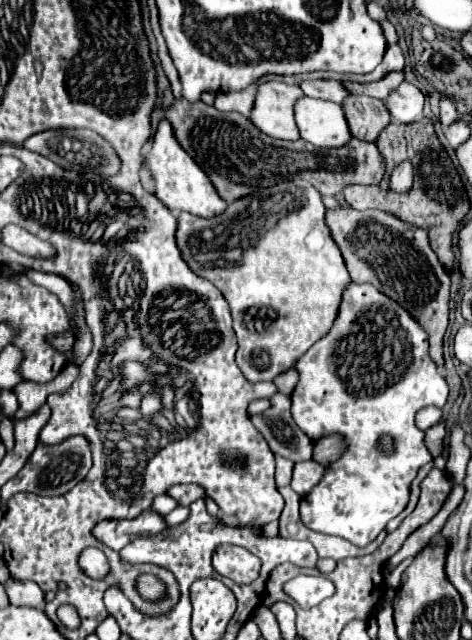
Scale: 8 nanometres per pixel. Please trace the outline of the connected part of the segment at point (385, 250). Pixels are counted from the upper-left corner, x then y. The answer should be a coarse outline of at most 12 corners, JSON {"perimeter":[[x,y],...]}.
{"perimeter":[[326,211],[352,281],[408,309],[442,367],[450,277],[428,233]]}

